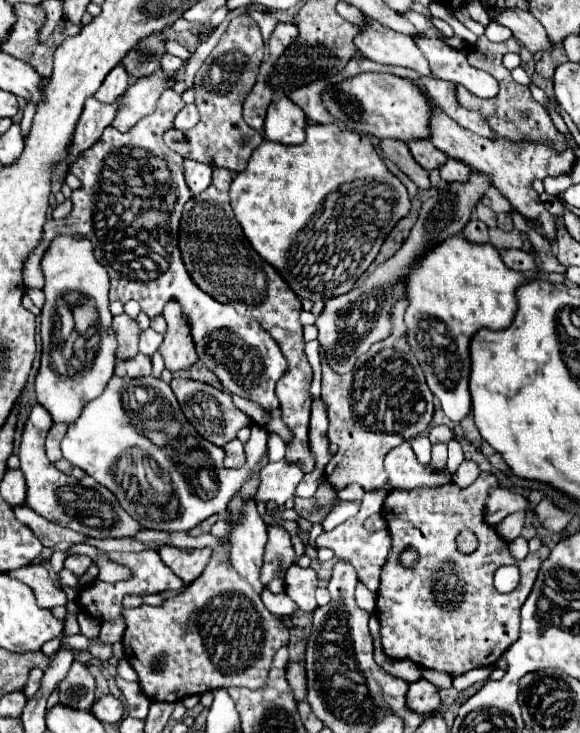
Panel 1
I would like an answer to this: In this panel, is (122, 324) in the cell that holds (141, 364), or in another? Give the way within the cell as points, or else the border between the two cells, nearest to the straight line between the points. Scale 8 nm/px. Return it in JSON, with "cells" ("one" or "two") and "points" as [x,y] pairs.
{"cells":"two","points":[[117,361],[130,359],[131,357],[134,357],[138,352]]}

